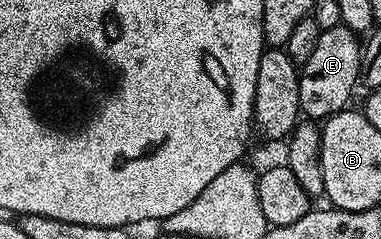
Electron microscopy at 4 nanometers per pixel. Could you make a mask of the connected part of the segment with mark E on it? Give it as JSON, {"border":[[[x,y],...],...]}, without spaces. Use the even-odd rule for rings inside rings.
{"border":[[[343,24],[321,31],[310,58],[300,68],[300,110],[305,117],[320,122],[335,112],[345,111],[349,107],[348,99],[356,88],[356,80],[362,76],[362,44],[357,33]]]}

